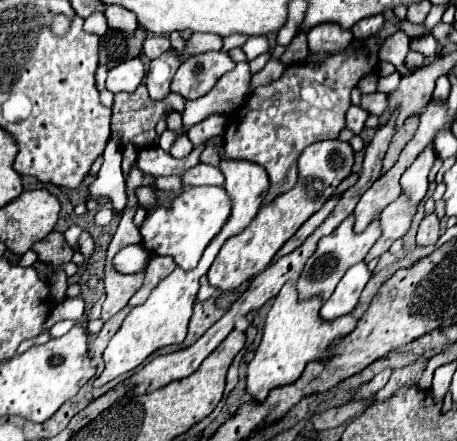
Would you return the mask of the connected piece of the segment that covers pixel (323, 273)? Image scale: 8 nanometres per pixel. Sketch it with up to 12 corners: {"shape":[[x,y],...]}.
{"shape":[[354,215],[320,239],[296,283],[326,301],[380,237],[380,215],[354,233]]}

